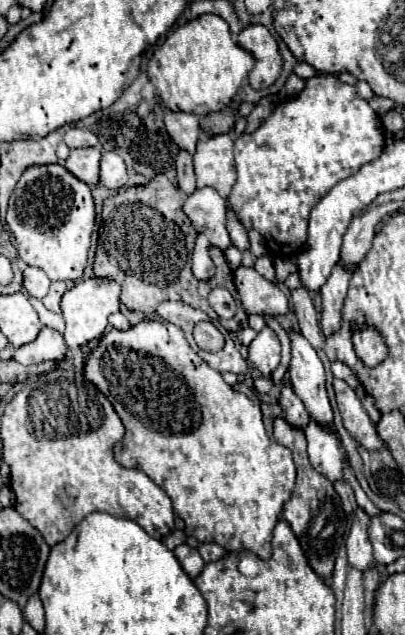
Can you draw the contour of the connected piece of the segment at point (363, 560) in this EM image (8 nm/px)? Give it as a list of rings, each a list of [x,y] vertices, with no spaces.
[[[363,509],[355,511],[353,527],[347,537],[347,555],[349,555],[349,565],[359,569],[361,573],[375,569],[375,557],[373,557],[373,547],[367,535],[367,523],[369,517],[363,513]]]

